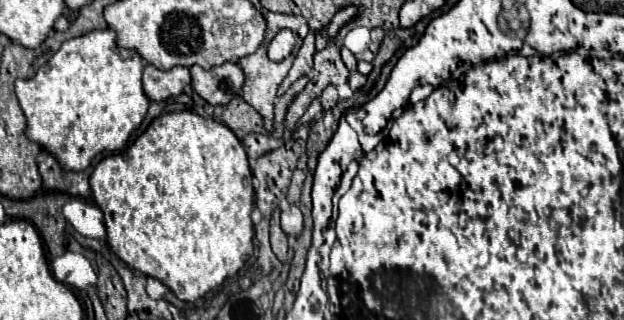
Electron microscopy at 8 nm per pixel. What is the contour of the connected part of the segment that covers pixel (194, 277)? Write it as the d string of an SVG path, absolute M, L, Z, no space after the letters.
M186 109L180 112L170 112L170 114L162 114L158 118L152 120L152 124L130 144L126 149L117 153L111 153L106 156L102 162L96 164L94 172L90 174L90 188L92 188L92 196L96 206L100 206L102 214L104 214L104 224L106 224L106 232L108 232L108 246L112 248L112 252L116 256L120 256L132 270L142 272L144 276L152 276L158 278L160 282L164 282L180 300L184 302L195 303L204 298L215 290L217 287L230 276L234 276L244 262L252 256L254 244L252 244L252 220L250 220L250 212L252 212L252 172L248 166L248 158L246 158L246 150L242 146L242 142L232 134L232 130L228 126L224 126L218 120L212 118L202 118L193 110Z

